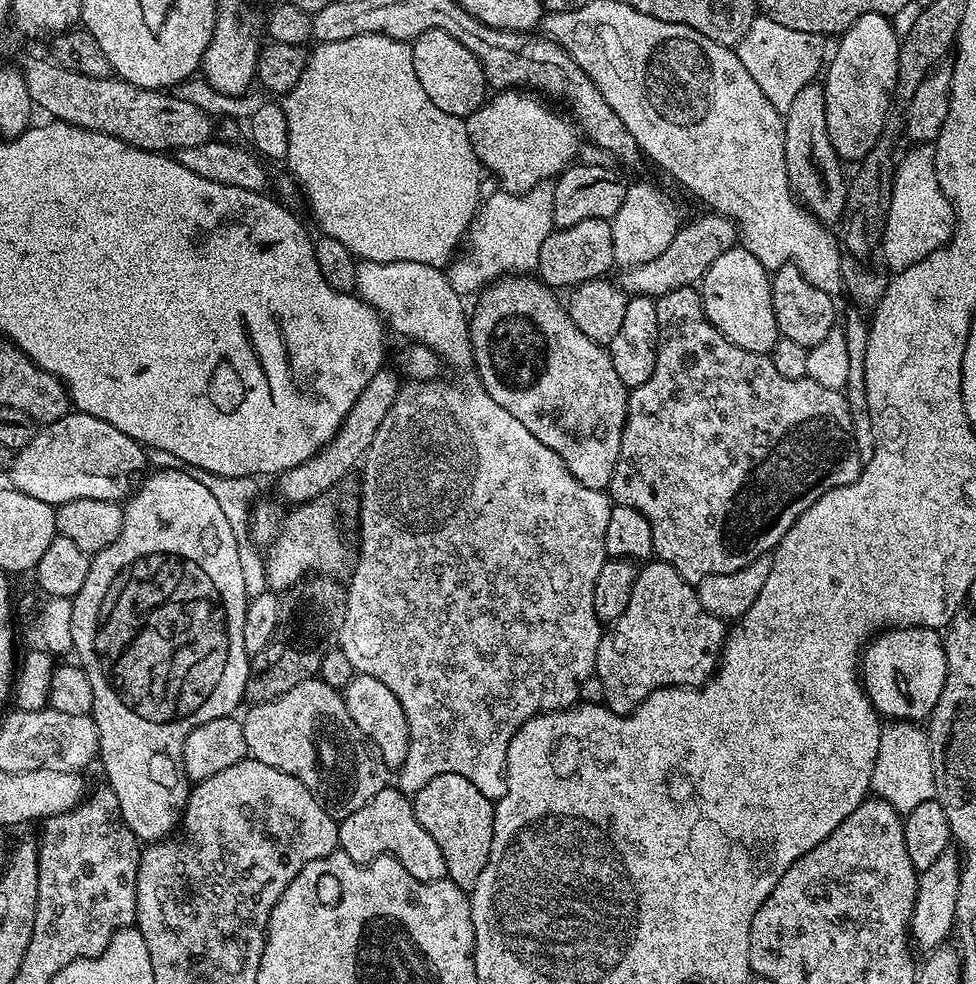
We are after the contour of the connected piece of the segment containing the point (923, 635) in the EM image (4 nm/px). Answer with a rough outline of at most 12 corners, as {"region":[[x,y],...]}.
{"region":[[935,628],[889,630],[862,652],[881,717],[920,722],[946,682]]}

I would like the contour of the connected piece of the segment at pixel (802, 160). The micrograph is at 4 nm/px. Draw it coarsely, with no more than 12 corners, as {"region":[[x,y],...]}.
{"region":[[823,83],[783,113],[796,199],[832,226],[848,184]]}

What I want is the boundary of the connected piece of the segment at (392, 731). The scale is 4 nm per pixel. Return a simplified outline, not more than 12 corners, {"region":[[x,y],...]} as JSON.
{"region":[[353,675],[342,695],[354,726],[398,770],[410,750],[402,702]]}

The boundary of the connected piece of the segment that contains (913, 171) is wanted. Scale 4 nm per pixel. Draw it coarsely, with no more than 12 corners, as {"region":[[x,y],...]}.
{"region":[[936,149],[896,167],[881,251],[916,265],[952,239],[956,212]]}

